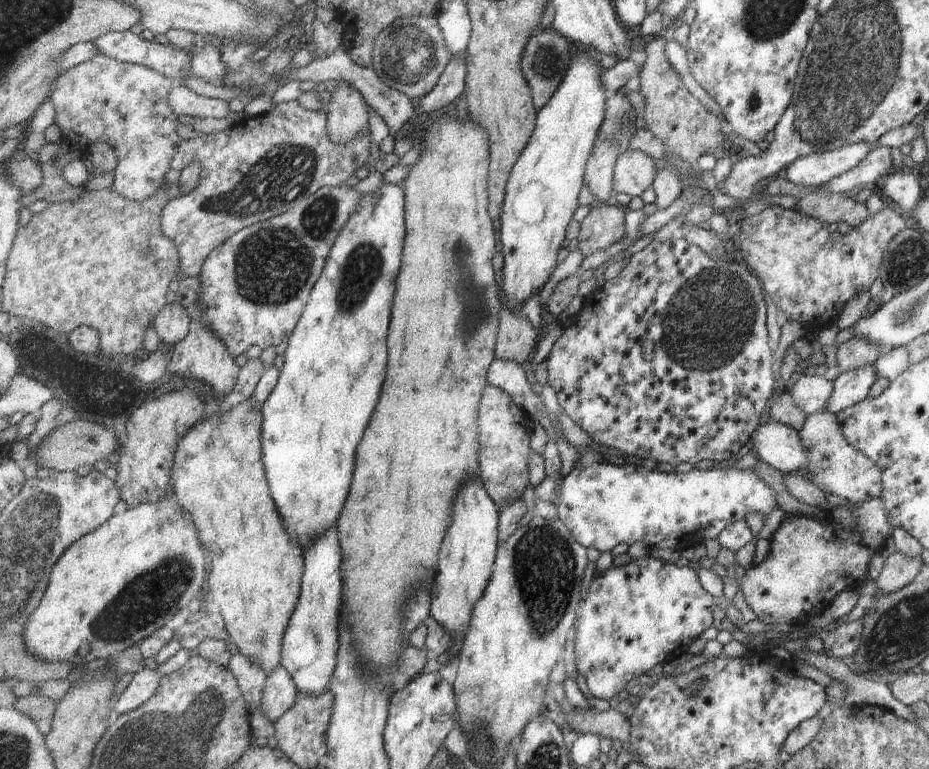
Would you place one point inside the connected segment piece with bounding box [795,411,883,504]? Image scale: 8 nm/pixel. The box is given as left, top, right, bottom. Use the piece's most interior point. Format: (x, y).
(834, 466)

